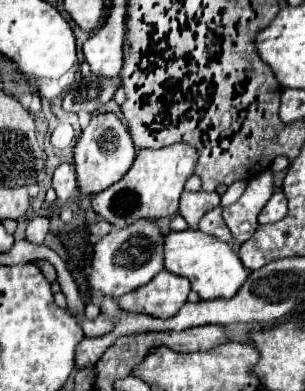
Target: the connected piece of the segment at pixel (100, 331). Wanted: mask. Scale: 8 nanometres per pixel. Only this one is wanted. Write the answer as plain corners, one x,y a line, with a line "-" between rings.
99,314
99,318
95,318
95,320
87,320
87,318
85,318
85,320
81,322
81,328
83,328
83,332
85,332
85,337
97,338
97,336
107,334
107,330
113,328
113,322
111,322
109,318
105,318
103,314

